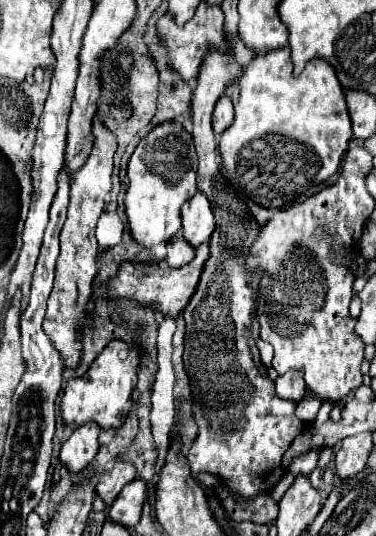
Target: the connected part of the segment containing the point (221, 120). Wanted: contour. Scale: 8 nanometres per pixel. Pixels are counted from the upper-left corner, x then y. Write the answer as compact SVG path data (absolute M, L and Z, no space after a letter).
M289 47L259 53L245 67L241 79L233 87L233 97L229 99L227 95L223 95L215 105L213 131L215 135L223 133L219 139L219 151L225 175L237 181L245 189L245 193L261 207L291 205L299 195L303 195L301 193L303 187L319 185L331 175L335 175L341 157L347 151L349 139L353 135L345 93L341 83L337 81L335 69L325 59L311 59L303 69L303 73L295 77Z

